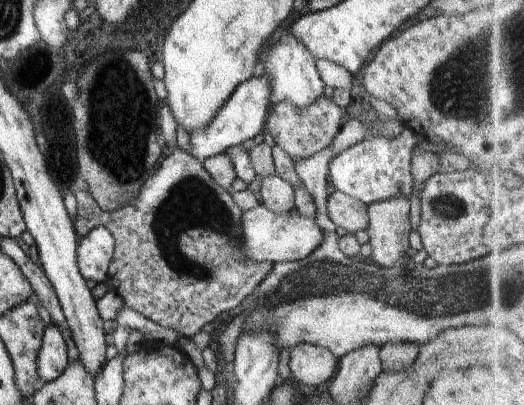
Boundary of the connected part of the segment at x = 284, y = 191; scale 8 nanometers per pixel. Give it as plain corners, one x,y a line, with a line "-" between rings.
277,174
262,179
262,204
275,214
290,212
295,206
293,187

